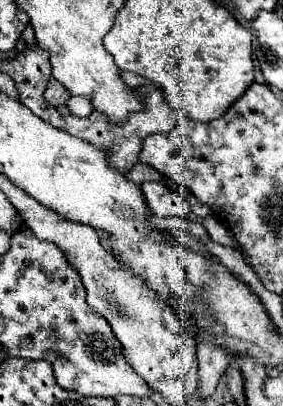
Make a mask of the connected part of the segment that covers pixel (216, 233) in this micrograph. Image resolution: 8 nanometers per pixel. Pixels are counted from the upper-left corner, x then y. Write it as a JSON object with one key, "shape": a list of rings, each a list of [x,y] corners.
{"shape":[[[191,213],[191,215],[185,219],[205,225],[213,241],[217,241],[217,243],[221,243],[221,245],[227,245],[227,247],[233,247],[233,249],[239,249],[239,247],[237,247],[237,241],[233,239],[233,235],[229,235],[229,229],[227,229],[227,227],[225,227],[221,221],[217,221],[215,217],[201,219],[201,217],[195,217],[195,215]]]}

